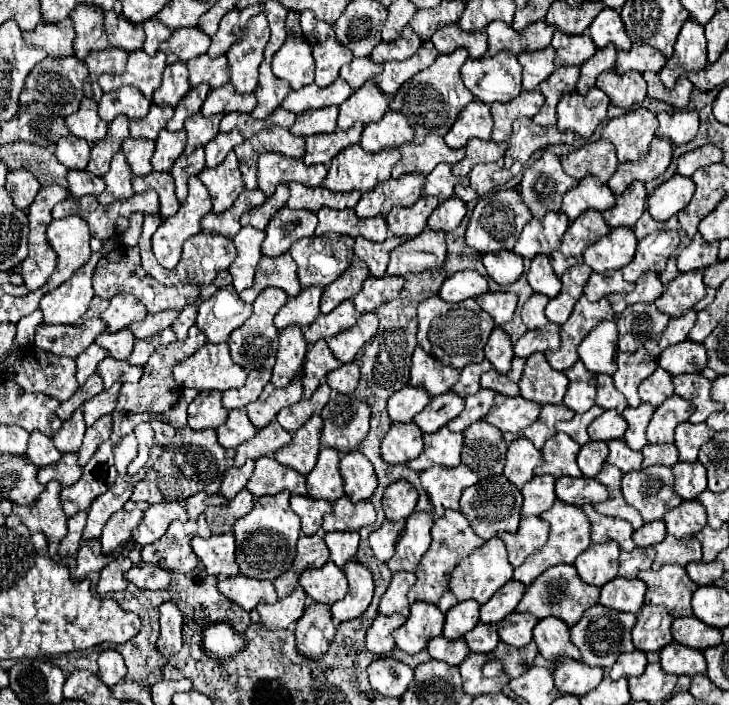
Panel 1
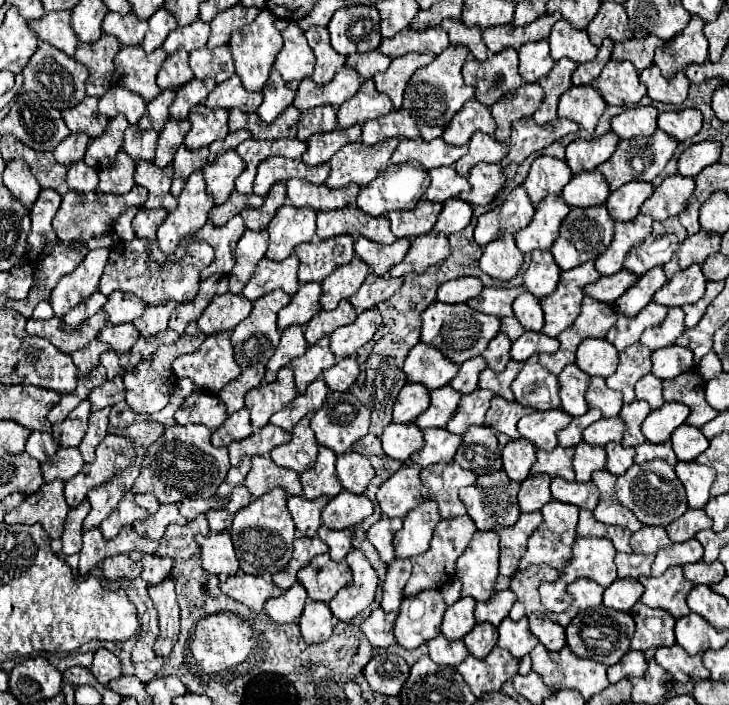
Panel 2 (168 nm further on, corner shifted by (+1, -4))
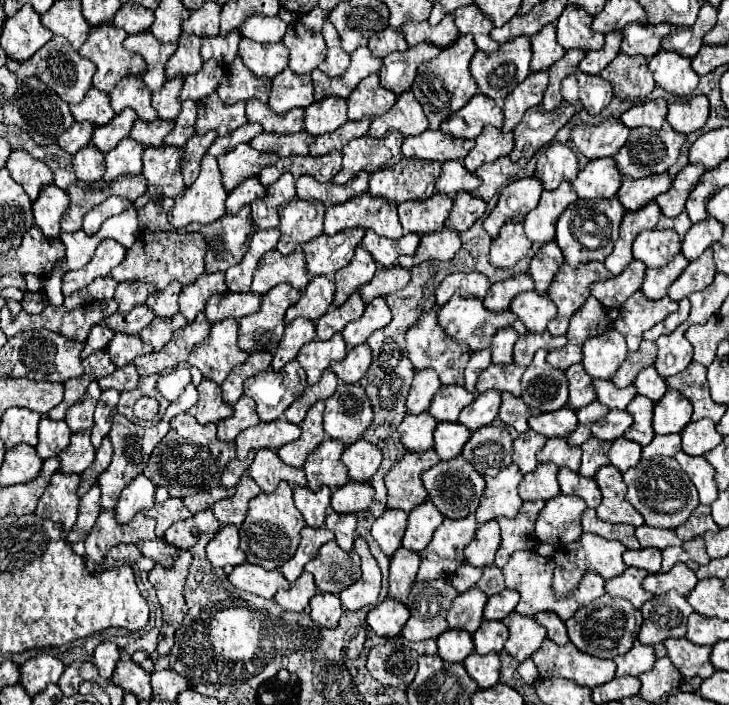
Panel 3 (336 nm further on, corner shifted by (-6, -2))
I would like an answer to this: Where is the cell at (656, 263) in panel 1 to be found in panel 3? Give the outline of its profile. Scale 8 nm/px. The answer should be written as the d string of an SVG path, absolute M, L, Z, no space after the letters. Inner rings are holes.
M673 229L641 231L633 243L633 257L647 267L663 267L677 253L681 253L681 241Z

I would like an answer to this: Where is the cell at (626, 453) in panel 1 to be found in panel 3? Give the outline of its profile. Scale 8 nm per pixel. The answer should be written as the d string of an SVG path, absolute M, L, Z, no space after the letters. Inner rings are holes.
M619 437L613 441L609 449L611 465L615 465L621 473L625 473L629 467L635 467L641 459L641 445L635 441L629 441L625 437Z

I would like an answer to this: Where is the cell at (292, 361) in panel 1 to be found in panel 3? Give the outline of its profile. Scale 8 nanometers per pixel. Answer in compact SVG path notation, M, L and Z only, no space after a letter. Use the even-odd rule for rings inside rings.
M299 317L299 319L295 319L293 323L289 323L289 325L285 327L283 341L281 341L279 347L277 347L277 353L275 353L275 357L273 357L271 367L273 367L275 371L279 371L285 363L289 363L289 361L293 361L293 359L297 357L299 349L301 349L305 343L309 343L309 341L313 341L313 339L315 339L315 325L313 325L313 321L307 321L307 319Z

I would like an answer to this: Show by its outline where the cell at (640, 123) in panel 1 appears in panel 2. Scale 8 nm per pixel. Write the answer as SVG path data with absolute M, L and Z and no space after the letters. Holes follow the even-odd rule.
M648 105L648 107L636 107L636 109L626 109L620 115L612 117L612 131L620 139L632 139L632 137L648 137L656 131L656 117L658 111Z

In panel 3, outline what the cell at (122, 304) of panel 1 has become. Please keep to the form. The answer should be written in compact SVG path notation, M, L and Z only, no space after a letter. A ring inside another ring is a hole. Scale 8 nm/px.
M119 283L115 289L115 301L119 303L119 313L127 313L131 311L135 305L143 305L147 301L149 295L155 293L155 287L147 285L147 283Z

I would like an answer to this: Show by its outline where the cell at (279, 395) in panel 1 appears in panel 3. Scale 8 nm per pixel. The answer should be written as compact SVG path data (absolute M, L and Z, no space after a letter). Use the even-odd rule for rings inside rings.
M297 359L289 361L280 371L259 372L251 379L247 379L247 383L243 383L245 393L255 399L257 413L265 423L279 419L283 411L295 399L299 399L305 387L305 371Z

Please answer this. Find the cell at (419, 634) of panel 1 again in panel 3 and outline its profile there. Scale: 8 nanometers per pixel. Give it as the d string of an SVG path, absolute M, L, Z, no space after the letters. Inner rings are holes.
M449 579L417 581L409 593L407 607L411 611L401 635L407 641L425 641L439 637L447 627L445 615L457 597Z

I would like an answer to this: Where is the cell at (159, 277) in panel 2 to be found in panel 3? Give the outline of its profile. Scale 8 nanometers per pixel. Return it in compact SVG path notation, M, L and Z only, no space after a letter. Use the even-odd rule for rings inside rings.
M167 231L167 233L143 233L137 237L135 245L127 251L123 263L119 263L111 275L115 281L145 281L155 285L157 289L165 289L171 281L179 281L181 285L193 283L201 273L205 273L205 239L201 233L183 233Z

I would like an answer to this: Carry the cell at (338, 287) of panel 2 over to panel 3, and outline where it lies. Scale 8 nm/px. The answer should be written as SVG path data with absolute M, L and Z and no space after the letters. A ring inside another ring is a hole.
M357 247L351 263L335 273L337 289L335 289L333 307L343 305L353 291L357 291L361 285L369 283L369 281L373 279L375 269L377 269L377 263L375 263L375 259L369 255L369 251L365 251L363 247Z

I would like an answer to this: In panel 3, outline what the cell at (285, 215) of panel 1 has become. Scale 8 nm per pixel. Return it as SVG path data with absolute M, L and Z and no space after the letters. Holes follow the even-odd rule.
M293 199L285 203L279 209L281 239L277 243L277 251L287 255L295 251L299 243L319 237L323 233L323 215L325 205L321 201Z

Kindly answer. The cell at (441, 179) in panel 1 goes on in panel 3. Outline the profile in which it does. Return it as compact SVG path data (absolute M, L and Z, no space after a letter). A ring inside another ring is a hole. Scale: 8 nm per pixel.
M459 161L443 163L443 173L441 173L441 177L435 185L435 189L439 193L449 195L449 197L453 197L459 191L469 191L471 193L477 187L479 187L479 179L471 171L467 171L463 167L463 163L459 163Z

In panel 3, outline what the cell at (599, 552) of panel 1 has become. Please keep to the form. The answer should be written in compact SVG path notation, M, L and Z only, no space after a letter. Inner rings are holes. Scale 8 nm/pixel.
M583 533L577 541L569 543L567 547L559 547L557 553L553 555L553 561L555 561L553 589L555 589L555 593L561 597L561 595L567 595L569 591L573 591L577 587L577 583L581 581L581 577L583 577L585 571L595 571L603 579L611 579L611 577L621 575L627 569L627 565L621 559L623 551L625 551L623 543L609 541L609 539L593 535L593 533Z

